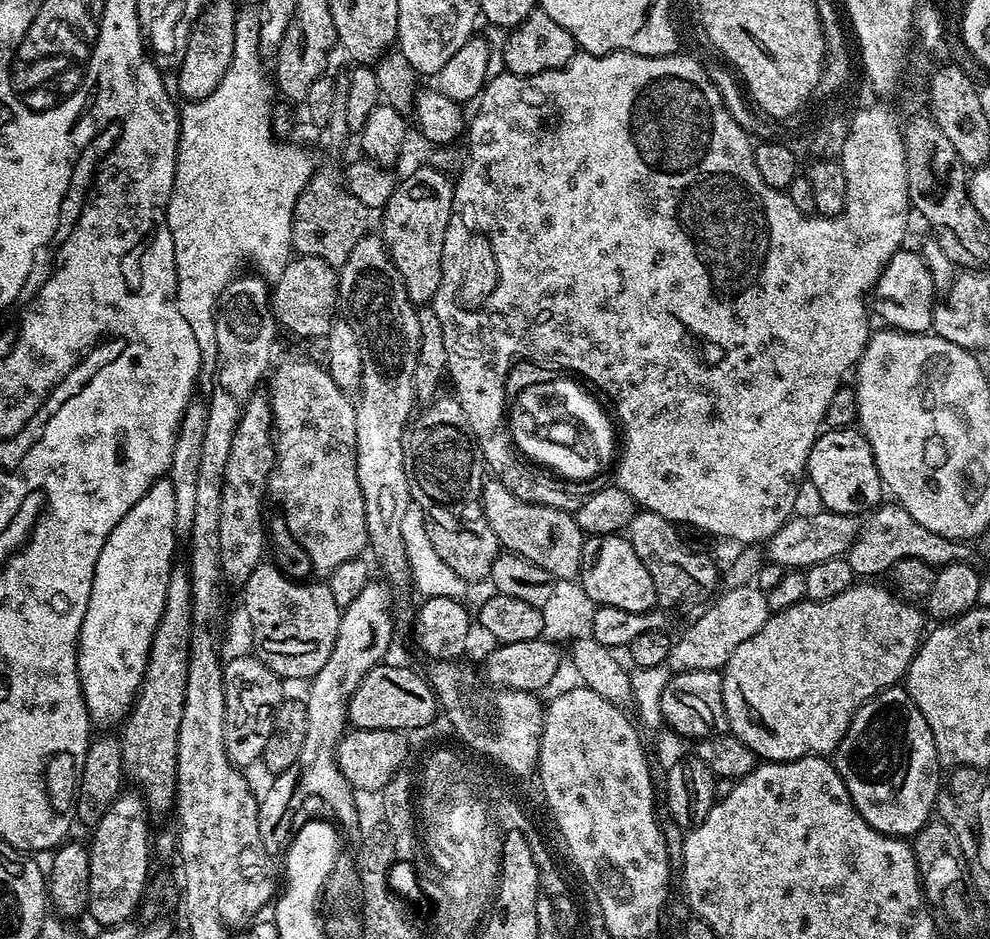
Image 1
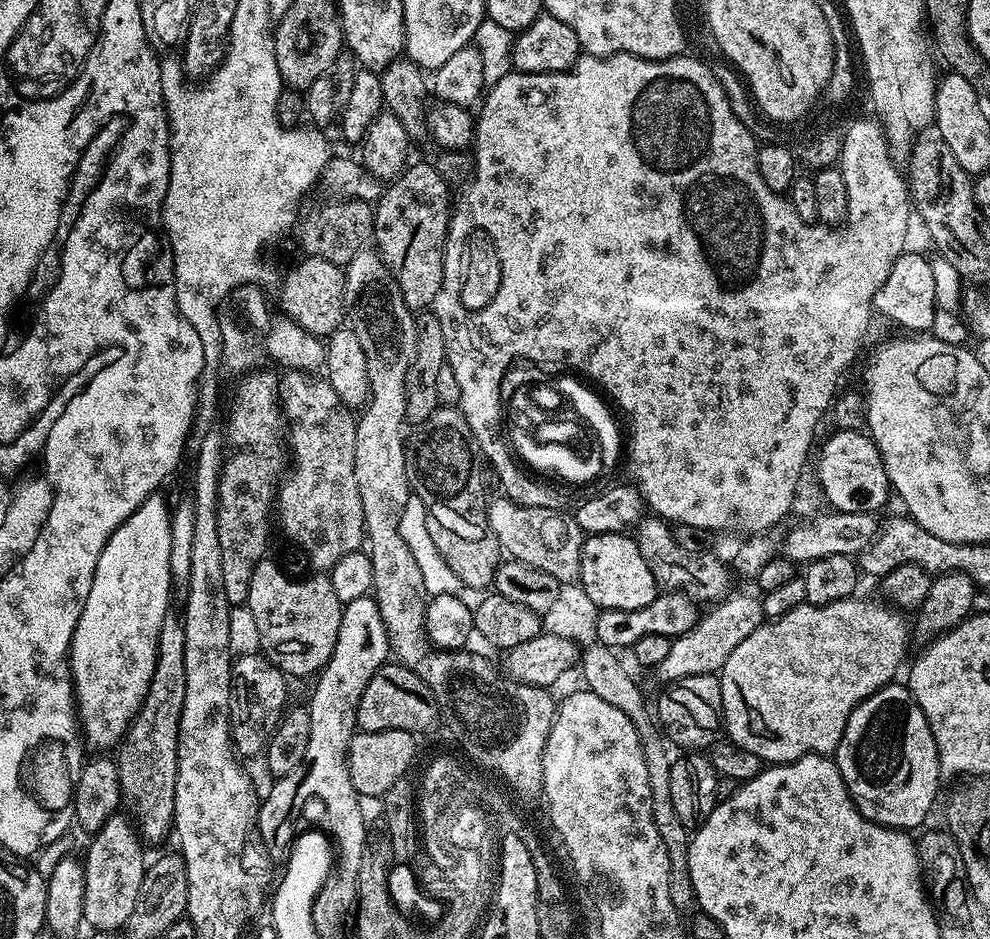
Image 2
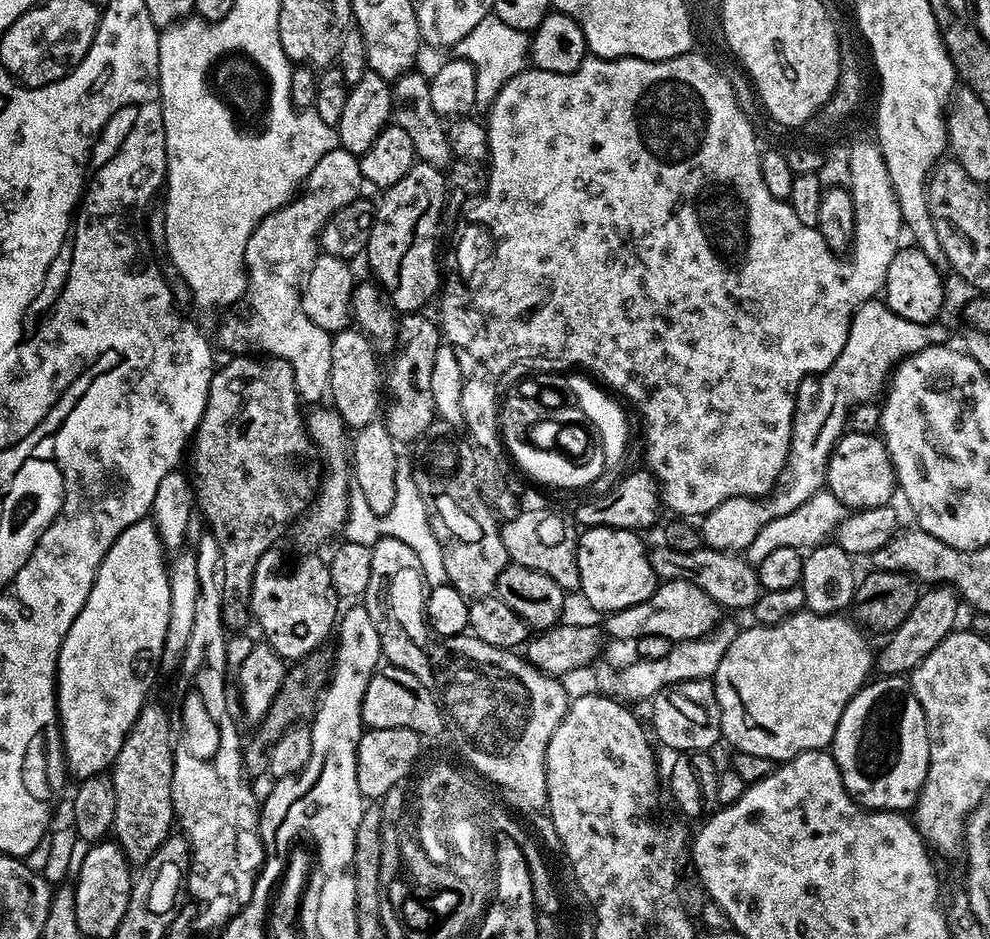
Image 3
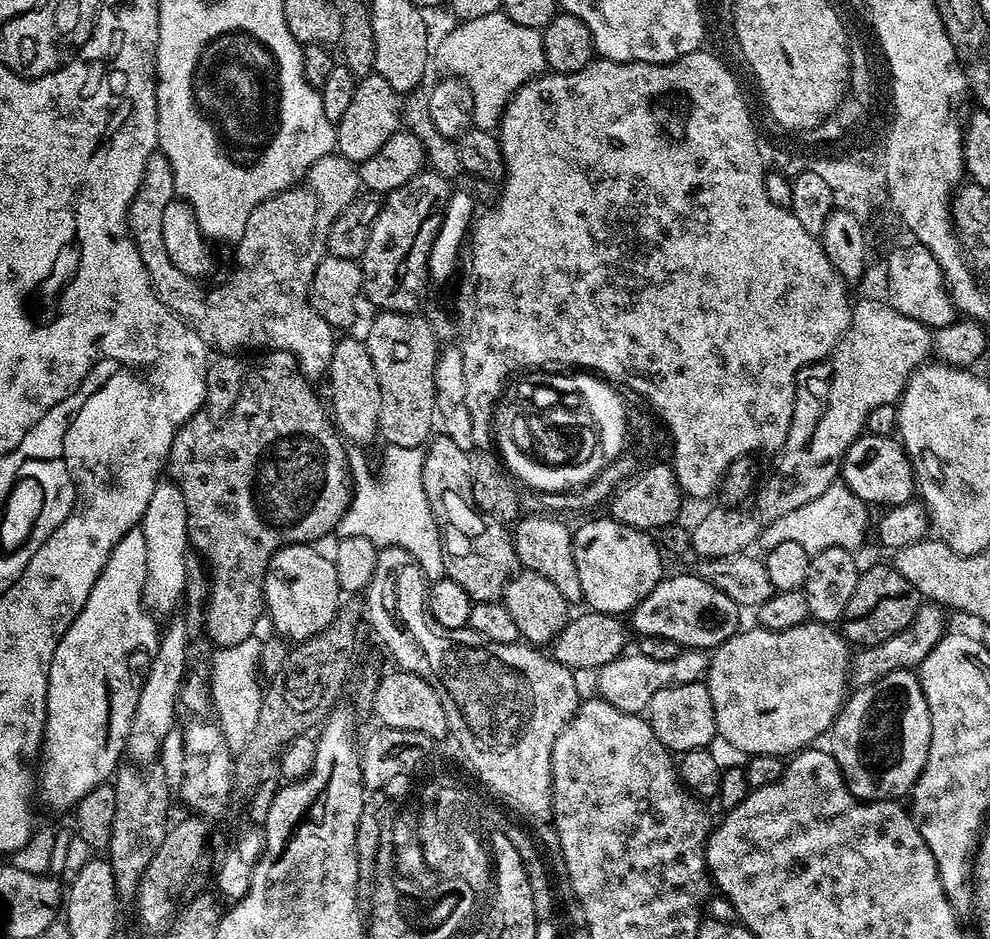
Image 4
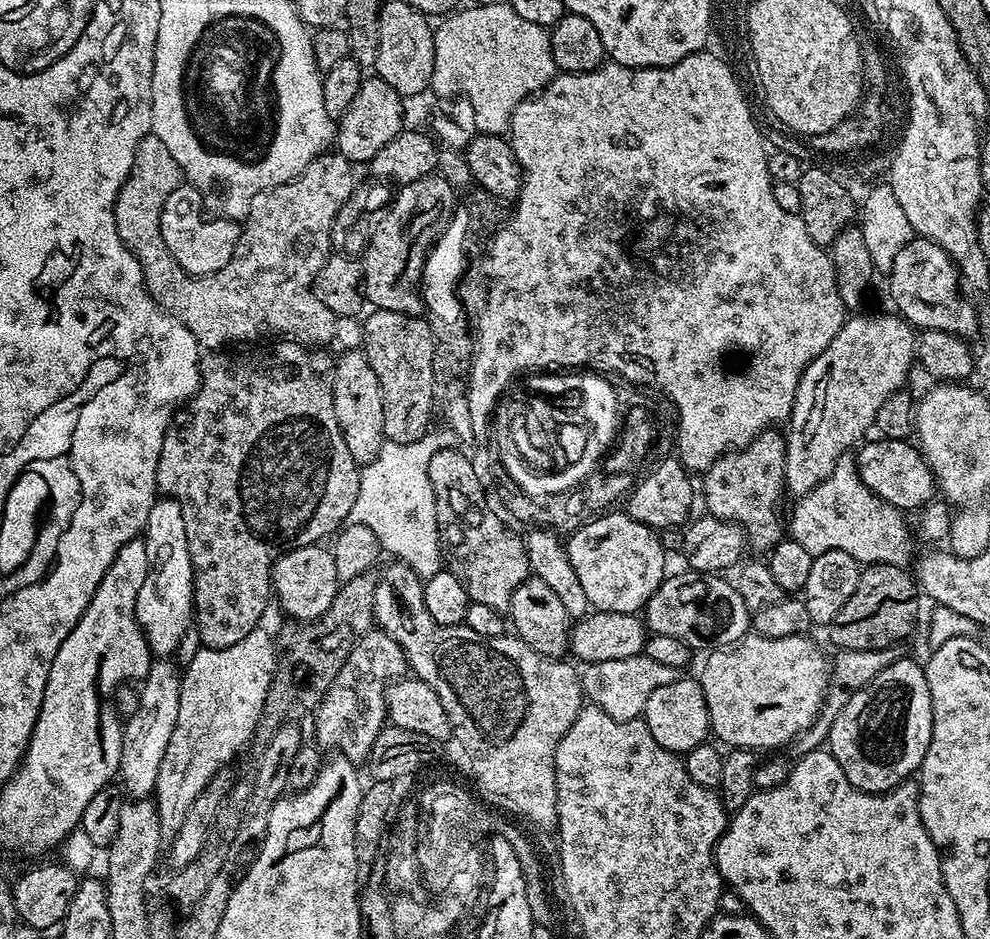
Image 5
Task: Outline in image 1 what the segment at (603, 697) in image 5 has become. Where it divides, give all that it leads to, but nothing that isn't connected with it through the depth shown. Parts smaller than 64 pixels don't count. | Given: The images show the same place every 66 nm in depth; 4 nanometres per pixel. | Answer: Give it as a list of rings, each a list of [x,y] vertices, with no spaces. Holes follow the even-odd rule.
[[[759,587],[729,588],[723,593],[721,600],[713,599],[712,608],[708,608],[672,645],[672,653],[668,655],[667,667],[681,672],[715,672],[723,669],[728,663],[730,654],[746,642],[746,638],[754,638],[758,630],[769,618],[768,598]]]

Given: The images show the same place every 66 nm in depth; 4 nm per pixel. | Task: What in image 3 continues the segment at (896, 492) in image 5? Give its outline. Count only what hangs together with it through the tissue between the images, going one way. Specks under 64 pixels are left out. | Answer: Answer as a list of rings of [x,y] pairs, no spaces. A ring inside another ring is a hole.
[[[846,431],[830,454],[826,488],[848,510],[881,507],[889,502],[898,488],[898,481],[896,466],[892,463],[883,439],[876,434]]]

